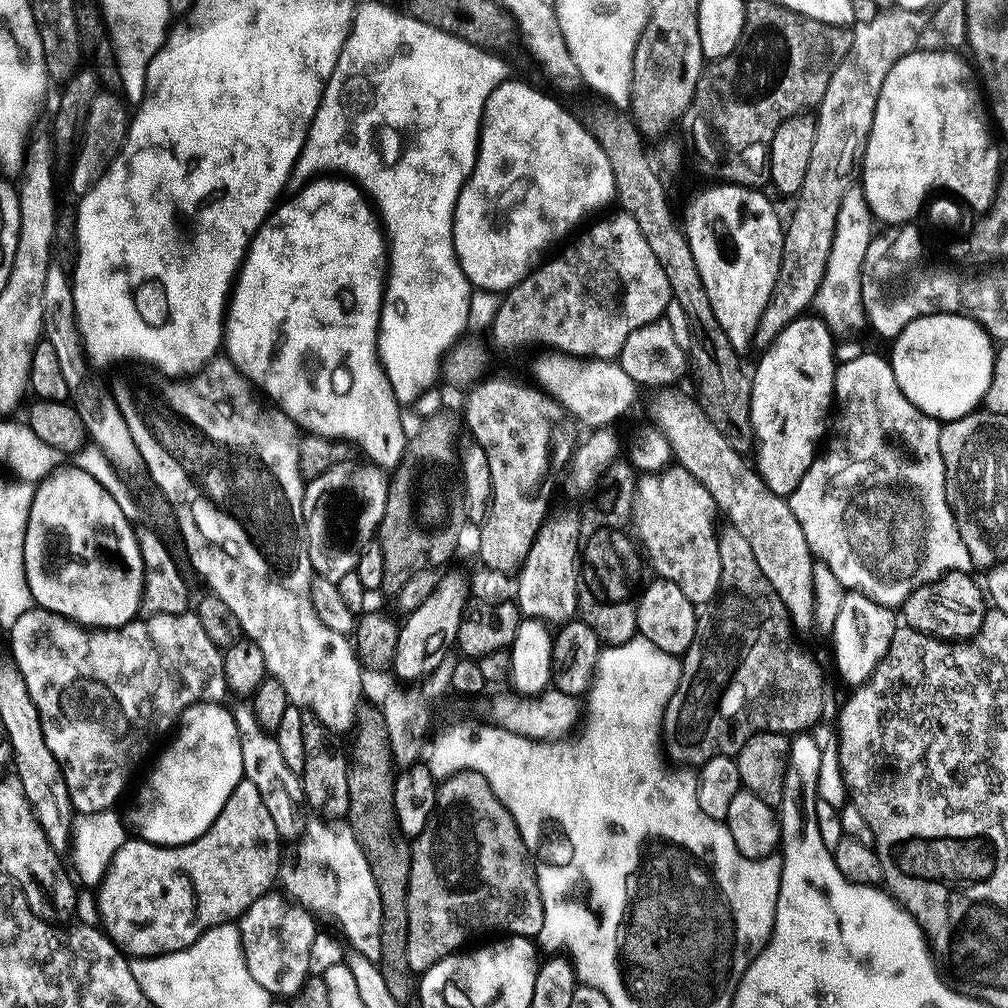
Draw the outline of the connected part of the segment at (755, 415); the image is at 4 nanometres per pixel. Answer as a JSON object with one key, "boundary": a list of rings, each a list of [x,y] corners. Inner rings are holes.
{"boundary":[[[801,318],[799,320],[792,321],[791,324],[787,324],[785,328],[778,334],[778,338],[772,344],[767,345],[764,357],[760,360],[760,365],[757,366],[756,372],[751,373],[752,378],[752,434],[754,437],[754,467],[760,476],[766,482],[766,486],[770,490],[774,490],[774,494],[778,494],[782,497],[789,497],[792,492],[798,486],[798,482],[802,482],[802,478],[806,474],[806,470],[812,465],[812,461],[818,452],[818,444],[816,448],[815,440],[820,435],[823,437],[826,432],[826,421],[830,416],[830,409],[834,404],[834,381],[836,378],[836,370],[838,367],[837,361],[832,361],[832,338],[831,333],[827,330],[827,327],[818,320],[814,322],[807,320],[807,318]]]}

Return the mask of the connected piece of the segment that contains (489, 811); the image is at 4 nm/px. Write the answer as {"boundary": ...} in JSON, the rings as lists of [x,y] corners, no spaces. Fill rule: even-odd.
{"boundary":[[[457,772],[449,775],[449,777],[449,780],[445,784],[443,781],[439,785],[436,794],[436,810],[432,813],[432,819],[424,827],[422,834],[418,834],[411,841],[412,861],[410,862],[410,886],[408,887],[408,894],[411,900],[410,908],[413,913],[424,912],[424,916],[412,914],[408,917],[408,949],[406,950],[406,958],[408,959],[409,968],[416,974],[423,974],[427,968],[434,966],[442,958],[461,951],[467,945],[464,943],[471,936],[480,936],[483,932],[496,932],[492,934],[536,938],[539,937],[542,930],[542,922],[544,921],[544,907],[542,906],[540,891],[538,890],[536,874],[530,863],[526,846],[522,842],[520,831],[512,816],[501,806],[496,795],[489,790],[486,778],[482,778],[478,773]]]}

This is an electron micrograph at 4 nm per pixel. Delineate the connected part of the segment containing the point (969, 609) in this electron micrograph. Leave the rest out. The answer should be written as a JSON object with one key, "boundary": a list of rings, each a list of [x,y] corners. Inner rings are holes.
{"boundary":[[[945,572],[937,580],[917,583],[902,605],[903,623],[929,636],[941,638],[955,637],[952,636],[955,632],[964,632],[967,628],[969,633],[974,634],[984,621],[986,596],[981,585],[979,588],[970,577],[968,572]],[[964,615],[968,615],[968,620]]]}

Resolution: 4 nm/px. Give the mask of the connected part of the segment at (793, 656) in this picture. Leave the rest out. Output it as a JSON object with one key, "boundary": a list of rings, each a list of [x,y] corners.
{"boundary":[[[731,526],[723,527],[719,533],[719,537],[719,554],[722,558],[720,586],[726,592],[728,588],[728,601],[725,602],[724,608],[720,605],[720,602],[709,603],[697,615],[696,633],[690,642],[687,652],[682,657],[680,681],[664,711],[664,726],[662,729],[663,747],[671,757],[673,755],[678,759],[675,761],[678,761],[684,766],[699,766],[705,764],[710,758],[718,758],[719,756],[735,757],[736,753],[742,750],[742,746],[746,746],[746,742],[750,737],[759,732],[782,732],[785,734],[807,733],[809,730],[812,730],[808,728],[814,727],[819,722],[820,715],[824,712],[824,672],[820,669],[819,662],[796,641],[795,634],[797,635],[797,633],[794,631],[794,625],[791,616],[788,614],[788,608],[782,602],[782,598],[778,598],[774,586],[770,586],[766,574],[762,574],[762,569],[758,567],[758,562],[754,558],[754,550],[750,550],[750,542],[746,542],[746,538],[742,538],[742,534],[738,534],[738,530]]]}

